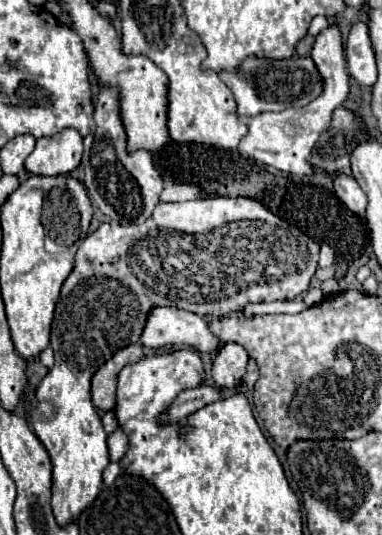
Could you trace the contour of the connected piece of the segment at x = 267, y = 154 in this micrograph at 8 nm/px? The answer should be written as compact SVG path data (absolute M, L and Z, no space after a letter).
M328 25L324 31L320 31L316 35L312 59L314 59L314 63L324 79L324 93L300 109L290 107L290 109L280 111L280 113L262 113L262 115L256 115L254 119L240 117L242 123L248 125L248 135L238 145L240 153L246 153L246 155L254 157L256 161L272 165L278 171L286 171L286 173L294 173L294 175L324 173L324 171L316 171L314 167L310 167L308 157L310 157L314 143L318 141L318 135L330 125L332 111L344 103L344 99L348 97L348 89L350 89L350 85L348 85L350 75L346 69L342 33L340 33L338 25Z

